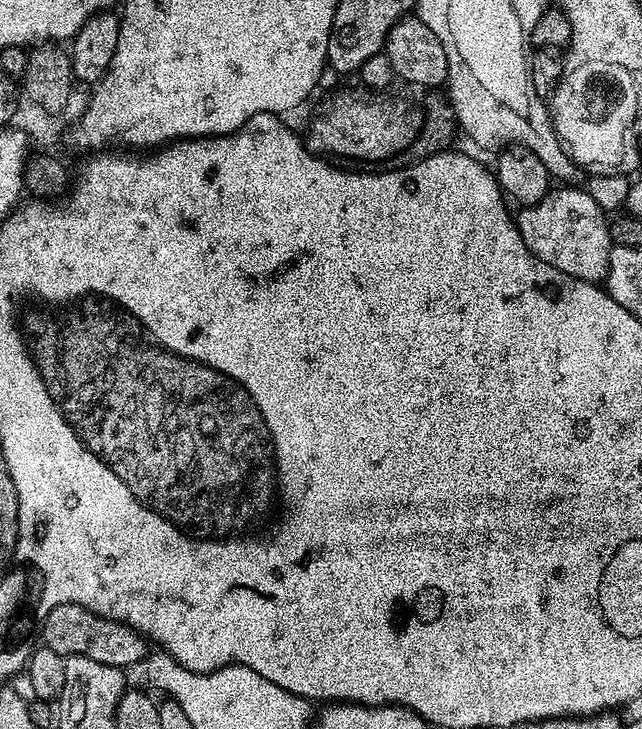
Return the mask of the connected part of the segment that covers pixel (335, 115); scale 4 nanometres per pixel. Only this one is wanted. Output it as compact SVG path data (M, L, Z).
M356 86L356 88L348 88L345 92L340 92L341 90L333 91L331 94L325 95L328 96L320 104L320 109L312 116L312 121L308 124L308 136L306 135L306 143L313 153L323 154L328 158L336 158L332 156L349 156L352 160L369 160L369 162L375 162L377 160L391 160L392 157L398 156L402 150L404 150L404 144L411 143L416 140L417 136L420 135L421 128L424 127L424 114L419 107L416 108L413 105L411 99L406 98L403 104L396 104L395 101L389 101L382 99L382 94L379 91L369 90L363 86Z

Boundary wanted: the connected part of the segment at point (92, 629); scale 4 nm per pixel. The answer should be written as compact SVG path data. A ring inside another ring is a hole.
M77 604L54 606L39 625L38 636L39 632L43 647L54 650L54 654L94 658L94 662L106 662L106 666L121 670L128 670L131 664L139 665L150 651L149 641L130 626L102 618Z

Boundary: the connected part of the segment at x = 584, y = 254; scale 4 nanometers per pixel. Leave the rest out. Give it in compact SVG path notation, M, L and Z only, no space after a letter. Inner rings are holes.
M580 186L553 187L537 204L521 207L515 213L516 229L522 236L522 242L542 262L554 266L562 274L570 274L570 278L585 280L591 284L600 284L608 274L610 250L614 247L609 230L609 217L594 202L593 198Z

